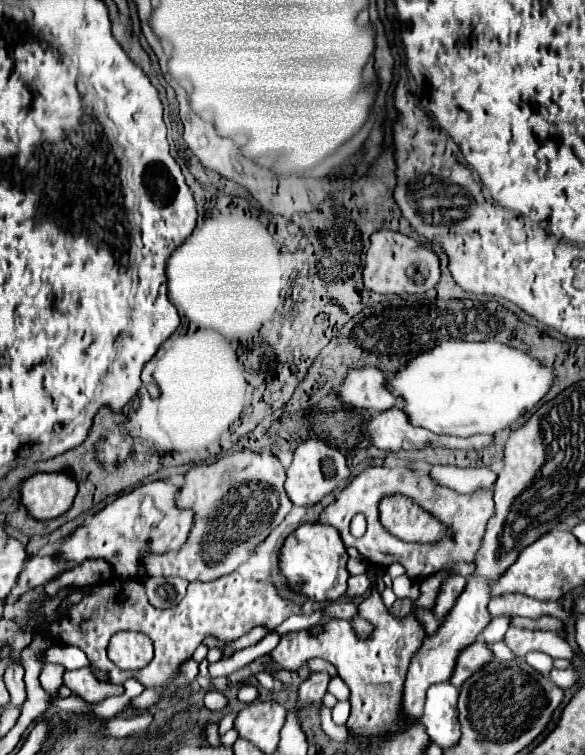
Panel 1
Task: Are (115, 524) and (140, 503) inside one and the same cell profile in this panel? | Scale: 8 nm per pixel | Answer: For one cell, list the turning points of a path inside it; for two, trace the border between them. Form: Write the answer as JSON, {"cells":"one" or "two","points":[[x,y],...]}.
{"cells":"one","points":[[129,517]]}

